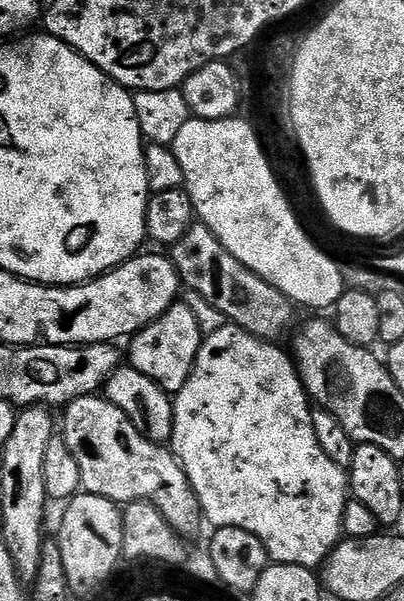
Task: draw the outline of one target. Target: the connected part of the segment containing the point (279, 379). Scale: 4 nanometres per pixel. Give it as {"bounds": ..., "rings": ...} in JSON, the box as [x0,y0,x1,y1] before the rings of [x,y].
{"bounds":[169,325,349,568],"rings":[[[222,325],[215,332],[208,334],[203,340],[201,349],[197,353],[197,361],[189,373],[189,381],[180,391],[173,395],[173,433],[169,440],[169,450],[180,465],[184,473],[189,477],[189,485],[195,491],[199,502],[199,508],[203,511],[203,517],[212,528],[236,527],[253,533],[258,537],[261,545],[265,545],[267,558],[272,564],[284,563],[285,565],[297,565],[298,567],[322,568],[327,562],[331,550],[344,538],[343,514],[349,498],[349,475],[346,470],[333,461],[329,461],[317,442],[317,433],[313,433],[313,417],[311,416],[313,404],[308,396],[303,382],[299,380],[299,370],[295,367],[295,360],[279,348],[275,341],[259,339],[253,333],[234,325]]]}

